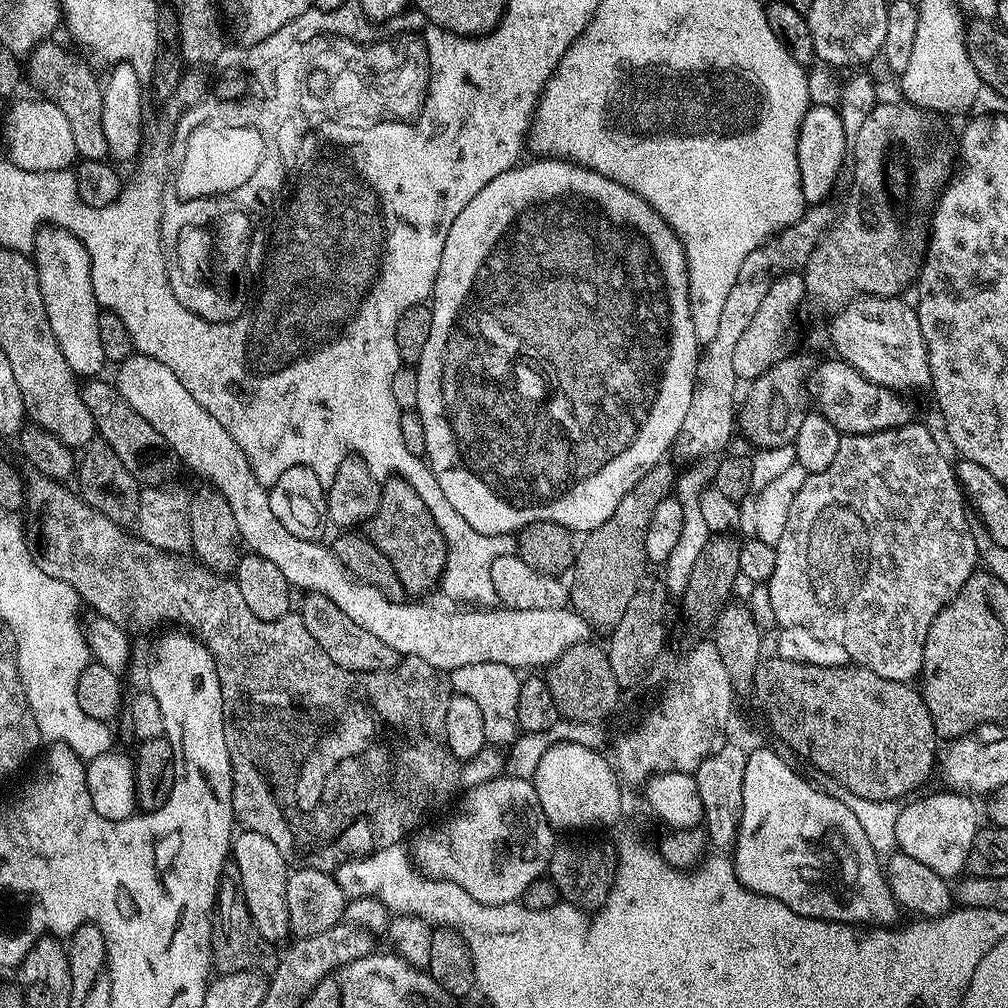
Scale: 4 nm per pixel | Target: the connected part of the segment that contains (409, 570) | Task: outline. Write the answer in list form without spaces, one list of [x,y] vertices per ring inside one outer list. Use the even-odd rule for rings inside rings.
[[[389,479],[380,494],[380,509],[366,521],[366,535],[374,546],[378,546],[378,550],[386,554],[386,558],[390,558],[390,566],[398,570],[398,578],[402,578],[402,586],[409,597],[423,597],[420,596],[423,592],[439,585],[448,560],[448,550],[440,527],[433,522],[428,507],[413,488],[399,479]],[[383,539],[393,540],[396,544],[389,546]]]

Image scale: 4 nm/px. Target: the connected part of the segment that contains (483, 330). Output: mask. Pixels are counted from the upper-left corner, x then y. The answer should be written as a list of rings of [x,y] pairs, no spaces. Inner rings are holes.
[[[532,158],[527,162],[521,162],[516,167],[498,174],[494,182],[486,182],[474,198],[470,198],[470,203],[458,218],[454,218],[454,226],[450,226],[450,234],[446,234],[446,246],[442,246],[442,262],[438,266],[438,278],[430,297],[430,307],[432,310],[432,325],[430,326],[430,338],[426,338],[426,350],[422,350],[422,358],[419,364],[415,365],[416,372],[416,404],[415,411],[419,412],[422,418],[422,427],[426,429],[426,450],[424,456],[429,464],[432,465],[434,478],[438,478],[438,486],[442,486],[442,494],[446,494],[446,502],[458,510],[462,518],[474,530],[478,530],[487,536],[508,536],[509,534],[519,533],[520,529],[530,526],[534,522],[558,522],[573,534],[587,534],[593,532],[614,510],[618,510],[618,502],[626,498],[626,494],[656,464],[665,459],[667,452],[673,451],[676,443],[676,436],[684,431],[686,414],[694,402],[692,391],[697,391],[696,368],[698,372],[698,360],[696,364],[696,335],[694,334],[694,322],[690,314],[690,290],[688,289],[688,259],[684,253],[682,242],[674,234],[671,226],[656,213],[654,206],[646,202],[634,190],[598,174],[594,170],[584,168],[580,164],[571,164],[569,160],[554,160],[551,158]]]

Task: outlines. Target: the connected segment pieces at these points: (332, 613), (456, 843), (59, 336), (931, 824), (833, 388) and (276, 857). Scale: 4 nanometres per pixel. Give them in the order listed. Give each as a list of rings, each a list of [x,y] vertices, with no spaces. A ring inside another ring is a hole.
[[[309,592],[303,599],[300,608],[298,604],[298,615],[302,618],[302,622],[306,622],[306,630],[310,630],[314,642],[318,642],[318,646],[322,646],[324,653],[338,666],[351,672],[377,672],[390,670],[402,659],[400,653],[394,650],[394,646],[386,646],[386,642],[378,642],[374,634],[366,634],[362,626],[356,625],[351,618],[346,618],[346,614],[342,614],[342,610],[338,610],[338,606],[334,606],[334,602],[330,602],[330,598],[326,598],[321,592]]]
[[[501,774],[493,780],[484,780],[474,785],[465,794],[460,809],[445,824],[429,832],[418,833],[416,841],[410,844],[410,855],[421,872],[462,886],[462,890],[466,890],[466,894],[470,894],[470,898],[480,904],[514,904],[519,901],[526,886],[530,886],[530,882],[541,879],[547,873],[552,849],[558,843],[557,837],[552,835],[554,829],[540,808],[531,779]]]
[[[44,226],[34,241],[35,252],[34,263],[46,306],[46,318],[50,318],[50,330],[54,330],[58,350],[62,350],[62,358],[66,358],[66,366],[70,366],[77,377],[99,377],[100,371],[106,367],[102,338],[98,338],[102,309],[94,298],[94,282],[86,246],[64,228]]]
[[[943,790],[934,796],[913,799],[905,803],[898,814],[897,849],[934,870],[940,877],[952,880],[967,867],[970,846],[982,827],[982,816],[976,813],[971,795],[955,790]],[[908,804],[908,805],[907,805]],[[981,820],[981,821],[980,821]]]
[[[831,358],[819,365],[810,381],[810,400],[815,411],[834,425],[845,436],[861,436],[881,432],[887,428],[901,428],[913,419],[903,395],[870,382],[853,364]]]
[[[243,830],[235,833],[230,856],[239,870],[238,881],[243,892],[244,904],[260,936],[272,943],[282,944],[282,941],[288,936],[290,938],[292,934],[289,910],[286,907],[286,882],[290,865],[282,858],[281,851],[270,838]]]

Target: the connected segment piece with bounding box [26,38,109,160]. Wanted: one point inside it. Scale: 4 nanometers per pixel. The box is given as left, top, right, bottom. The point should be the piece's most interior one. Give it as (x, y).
(70, 84)

